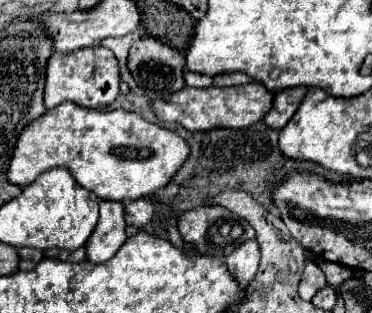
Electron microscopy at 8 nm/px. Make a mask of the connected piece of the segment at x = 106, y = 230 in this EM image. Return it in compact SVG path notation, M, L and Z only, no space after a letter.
M109 200L101 202L99 228L87 242L87 260L93 264L109 260L125 240L125 206Z

